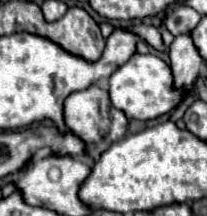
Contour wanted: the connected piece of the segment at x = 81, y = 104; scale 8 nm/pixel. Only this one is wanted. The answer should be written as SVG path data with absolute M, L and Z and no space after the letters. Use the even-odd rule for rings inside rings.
M89 86L85 90L73 92L65 100L63 116L65 116L67 128L85 142L85 156L91 158L93 162L97 162L97 156L101 156L101 152L105 152L113 142L121 140L129 130L127 116L121 110L113 108L113 104L109 100L109 92L99 86Z

